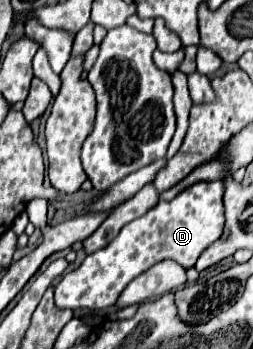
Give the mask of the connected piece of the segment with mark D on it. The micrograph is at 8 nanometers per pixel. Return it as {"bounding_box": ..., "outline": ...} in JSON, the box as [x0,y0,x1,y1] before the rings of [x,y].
{"bounding_box":[56,181,224,309],"outline":[[[222,181],[196,183],[194,189],[186,189],[172,201],[160,200],[146,215],[128,223],[120,229],[118,237],[110,241],[104,249],[94,251],[84,259],[84,263],[64,275],[56,285],[56,305],[66,309],[104,309],[118,301],[124,287],[148,271],[152,265],[172,259],[184,269],[194,267],[196,259],[204,249],[212,245],[222,235],[224,229],[224,205],[222,205],[224,185]]]}

